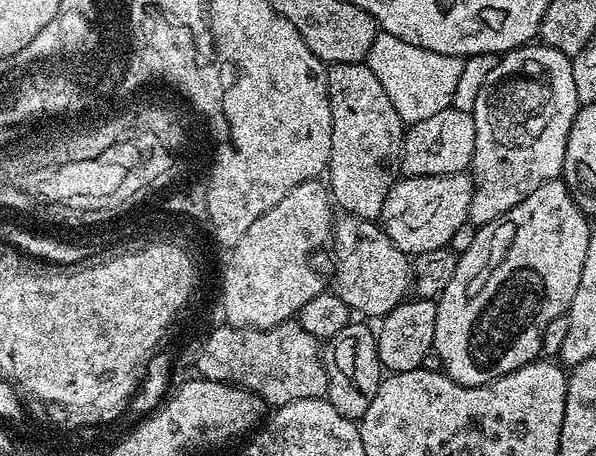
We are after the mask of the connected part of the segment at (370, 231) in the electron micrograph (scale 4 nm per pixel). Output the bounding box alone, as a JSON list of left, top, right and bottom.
[333,213,413,320]

